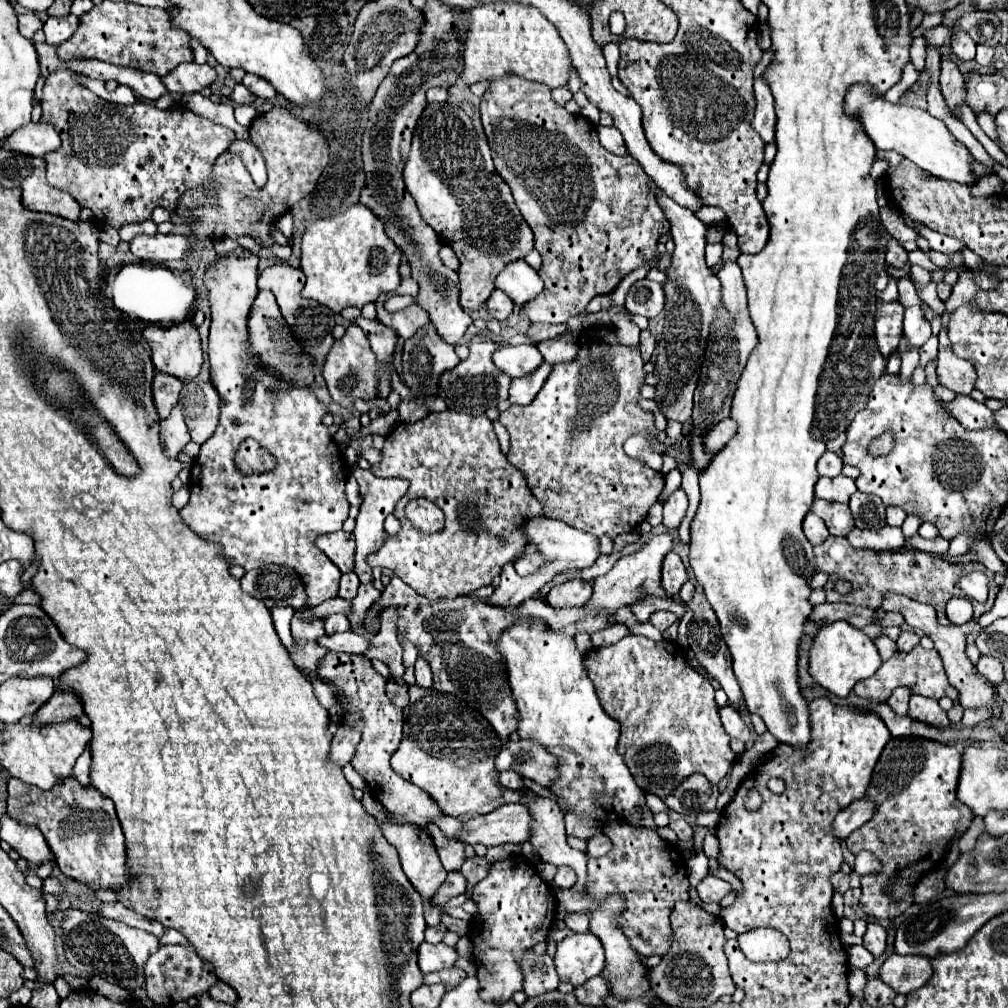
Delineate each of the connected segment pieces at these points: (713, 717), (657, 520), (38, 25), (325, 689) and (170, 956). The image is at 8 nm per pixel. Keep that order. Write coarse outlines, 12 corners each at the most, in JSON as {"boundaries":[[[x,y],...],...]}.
{"boundaries":[[[626,635],[584,667],[618,753],[664,799],[736,755],[676,643]],[[657,501],[648,511],[646,521],[656,527],[663,520],[663,503]],[[34,13],[18,15],[20,33],[32,39],[40,21]],[[306,669],[301,672],[312,678],[315,695],[328,711],[337,701],[330,687]],[[160,945],[146,993],[172,1007],[218,981],[190,945]]]}

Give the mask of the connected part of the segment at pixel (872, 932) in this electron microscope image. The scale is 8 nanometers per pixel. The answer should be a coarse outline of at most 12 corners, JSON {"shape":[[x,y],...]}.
{"shape":[[876,923],[868,925],[862,943],[874,957],[886,949],[886,931]]}

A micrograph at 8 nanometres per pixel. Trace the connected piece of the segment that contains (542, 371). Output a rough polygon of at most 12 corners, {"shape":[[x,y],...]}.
{"shape":[[542,363],[530,377],[512,379],[510,403],[530,405],[552,365]]}

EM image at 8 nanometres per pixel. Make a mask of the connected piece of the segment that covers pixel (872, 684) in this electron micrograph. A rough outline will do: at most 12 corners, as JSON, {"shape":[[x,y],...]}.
{"shape":[[936,649],[896,651],[856,683],[862,699],[886,701],[896,687],[958,699]]}

